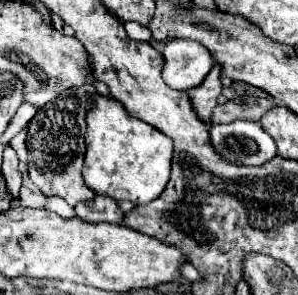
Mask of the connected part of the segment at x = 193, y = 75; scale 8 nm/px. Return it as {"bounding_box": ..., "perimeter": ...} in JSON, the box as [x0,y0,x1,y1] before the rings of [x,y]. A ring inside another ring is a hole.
{"bounding_box":[163,39,215,91],"perimeter":[[[189,39],[167,41],[163,57],[163,81],[177,91],[199,87],[215,65],[211,53],[201,43]]]}

